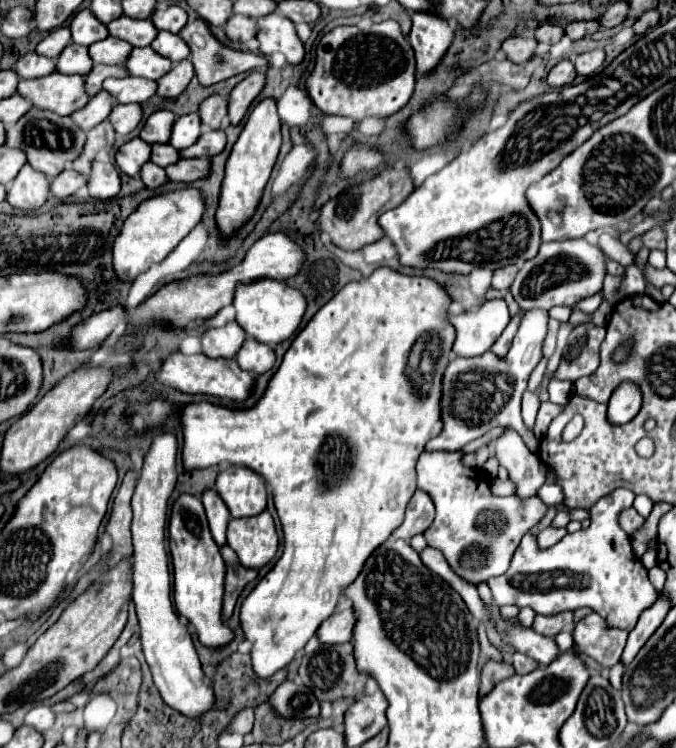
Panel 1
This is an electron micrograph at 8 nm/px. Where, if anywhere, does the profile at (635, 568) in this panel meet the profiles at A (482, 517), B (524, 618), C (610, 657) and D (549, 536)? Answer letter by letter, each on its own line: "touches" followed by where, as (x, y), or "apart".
A: touches (510, 560)
B: touches (529, 607)
C: touches (608, 622)
D: touches (547, 547)

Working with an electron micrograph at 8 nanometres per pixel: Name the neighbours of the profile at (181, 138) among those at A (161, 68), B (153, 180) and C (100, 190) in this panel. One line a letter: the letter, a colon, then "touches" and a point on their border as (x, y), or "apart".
A: apart
B: apart
C: apart

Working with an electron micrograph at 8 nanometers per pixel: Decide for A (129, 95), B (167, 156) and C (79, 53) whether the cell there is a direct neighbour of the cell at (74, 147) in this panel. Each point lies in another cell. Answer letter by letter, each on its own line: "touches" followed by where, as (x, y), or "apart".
A: apart
B: apart
C: apart

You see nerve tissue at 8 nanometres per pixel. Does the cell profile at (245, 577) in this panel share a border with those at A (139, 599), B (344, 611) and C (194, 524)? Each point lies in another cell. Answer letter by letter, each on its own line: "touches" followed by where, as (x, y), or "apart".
A: apart
B: apart
C: touches (224, 579)

